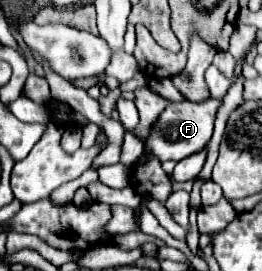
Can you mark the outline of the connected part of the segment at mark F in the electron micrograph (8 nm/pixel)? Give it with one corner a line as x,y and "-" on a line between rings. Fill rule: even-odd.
214,98
206,100
206,104
194,104
194,102
170,104
166,112
162,112
158,126
154,126
154,134
150,134
150,140
146,140
146,144
150,144
150,150
158,156
160,162
166,162
166,160
180,162
190,154
204,150
212,138
214,120
220,104
222,100
214,100

